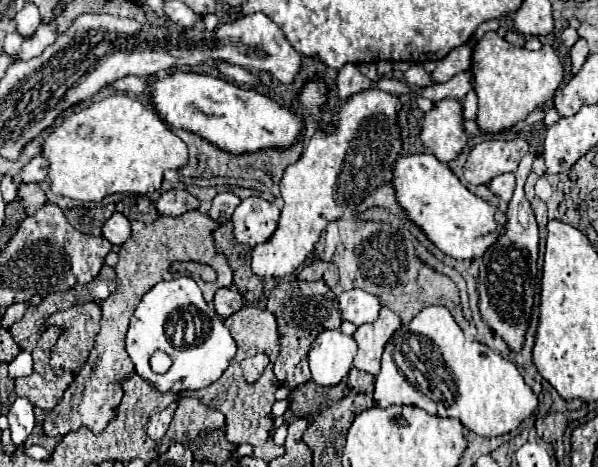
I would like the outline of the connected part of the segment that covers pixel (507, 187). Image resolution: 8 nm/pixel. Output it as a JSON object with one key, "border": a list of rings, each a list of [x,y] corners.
{"border":[[[502,173],[498,177],[492,179],[492,185],[488,185],[492,189],[492,193],[496,193],[500,199],[504,199],[506,203],[512,199],[514,187],[516,187],[516,177],[514,173]]]}

